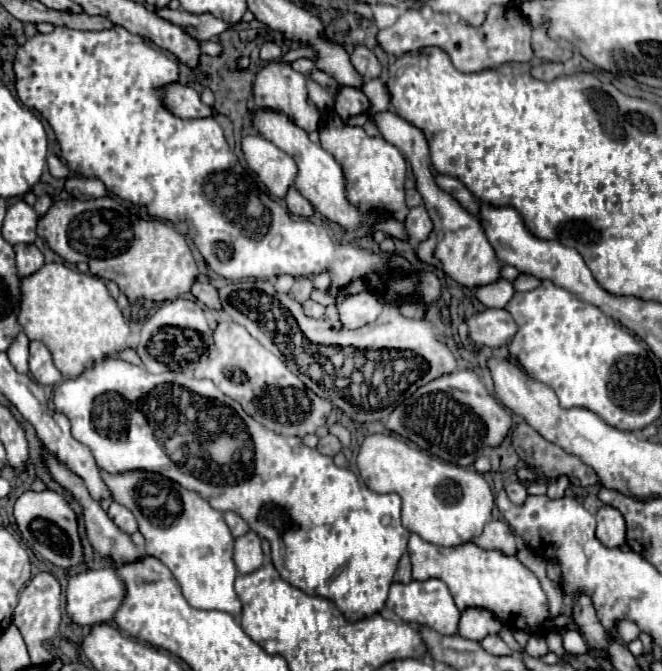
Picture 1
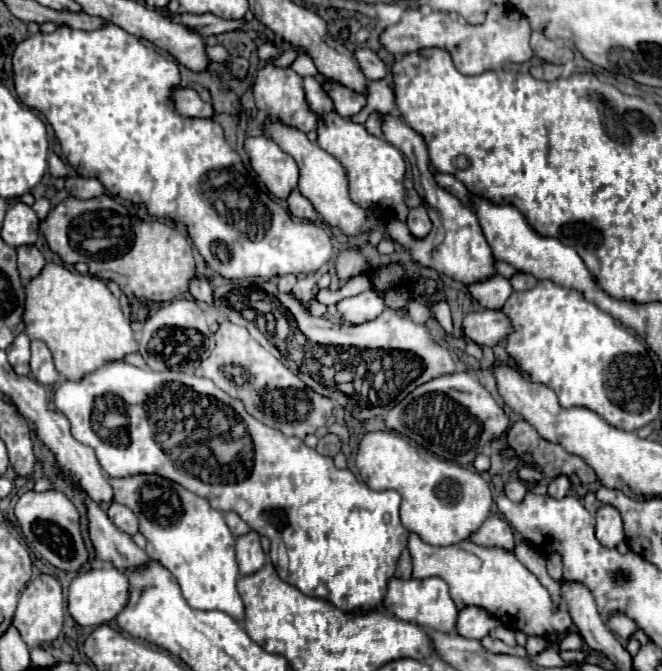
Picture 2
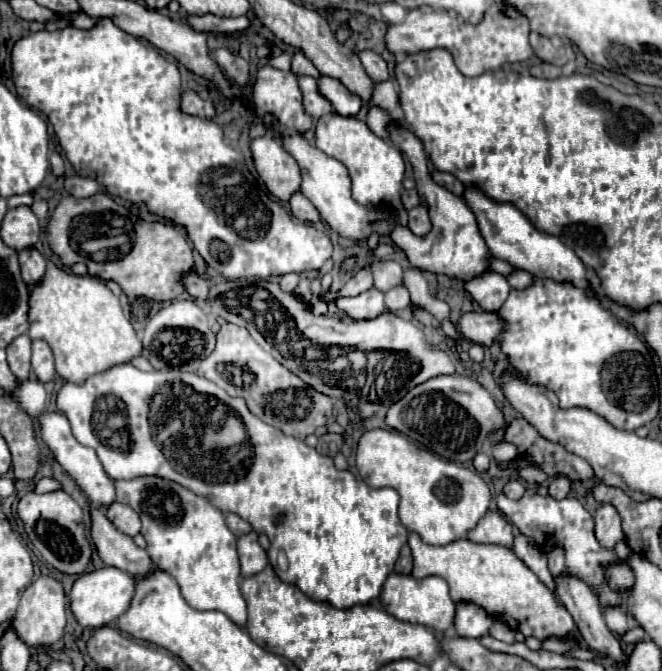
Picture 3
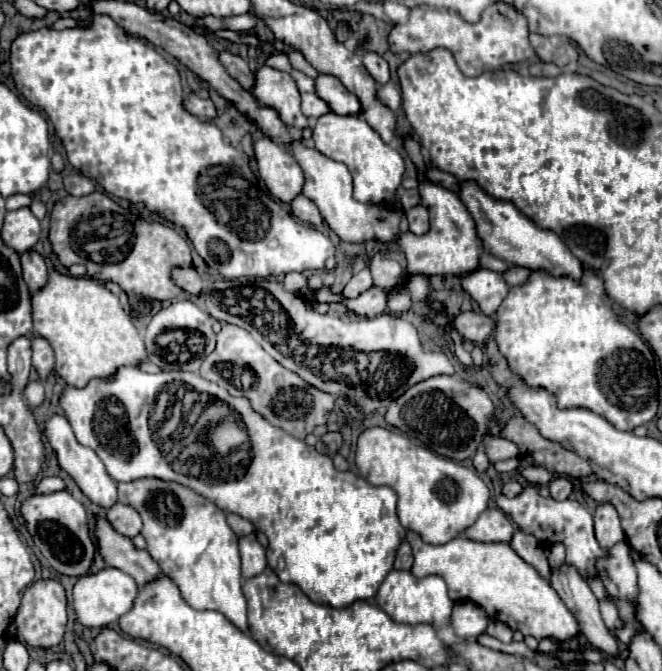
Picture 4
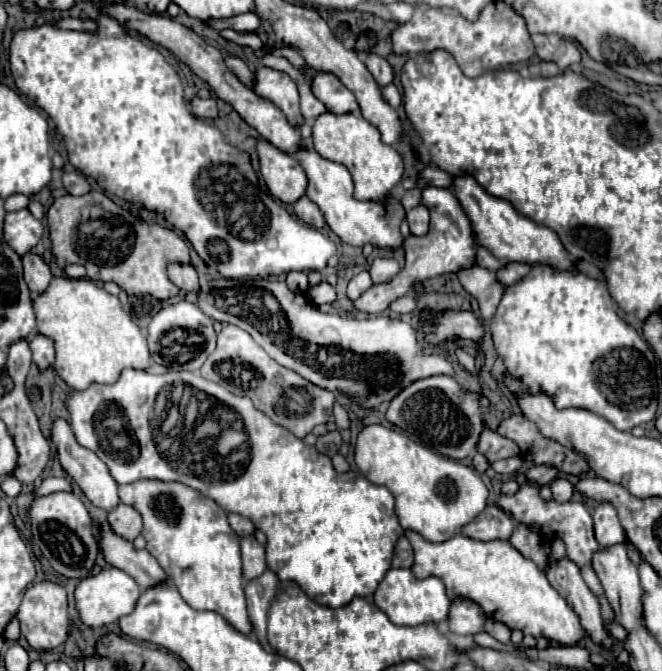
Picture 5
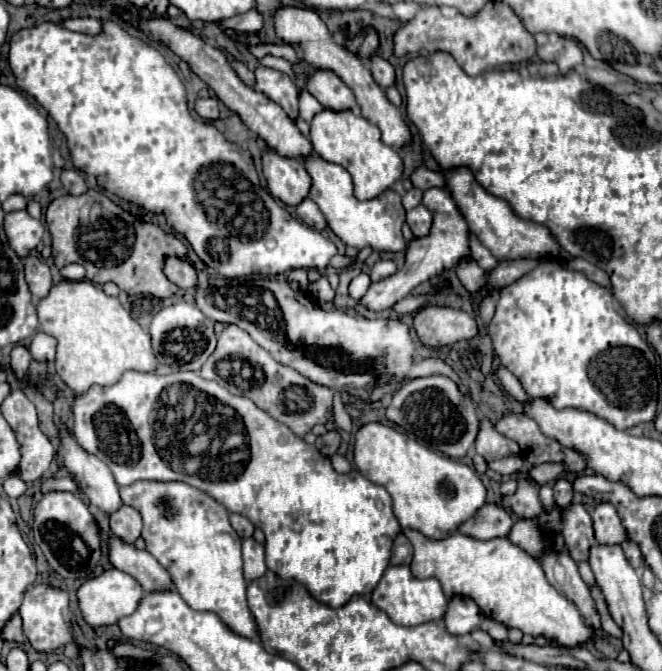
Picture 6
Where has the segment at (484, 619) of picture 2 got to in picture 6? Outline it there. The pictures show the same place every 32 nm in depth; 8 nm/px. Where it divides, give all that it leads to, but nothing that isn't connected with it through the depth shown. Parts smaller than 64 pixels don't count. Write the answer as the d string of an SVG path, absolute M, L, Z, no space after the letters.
M452 596L448 600L448 608L444 612L444 624L450 634L462 636L478 628L482 620L480 608L476 610L476 602L466 596Z

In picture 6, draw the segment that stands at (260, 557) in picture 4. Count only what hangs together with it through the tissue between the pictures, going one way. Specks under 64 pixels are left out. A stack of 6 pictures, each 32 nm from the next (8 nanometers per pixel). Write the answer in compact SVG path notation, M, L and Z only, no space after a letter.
M254 538L242 540L242 558L244 558L244 578L246 582L258 580L266 574L266 562L264 562L264 546L258 544Z

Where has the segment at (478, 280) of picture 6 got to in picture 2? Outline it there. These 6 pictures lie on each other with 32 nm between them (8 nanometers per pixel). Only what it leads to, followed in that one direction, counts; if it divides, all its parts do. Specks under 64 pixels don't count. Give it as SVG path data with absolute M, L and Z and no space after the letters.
M494 274L484 282L476 282L472 286L468 284L468 292L480 302L480 306L488 310L500 310L508 300L508 296L512 294L512 286L506 278L502 278L500 274Z

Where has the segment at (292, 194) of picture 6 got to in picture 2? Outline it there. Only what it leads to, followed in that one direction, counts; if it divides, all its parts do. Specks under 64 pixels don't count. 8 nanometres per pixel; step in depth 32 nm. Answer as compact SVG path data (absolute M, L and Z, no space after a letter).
M256 136L246 138L246 152L258 178L266 184L268 192L280 200L286 200L298 186L298 164L288 156L272 138Z

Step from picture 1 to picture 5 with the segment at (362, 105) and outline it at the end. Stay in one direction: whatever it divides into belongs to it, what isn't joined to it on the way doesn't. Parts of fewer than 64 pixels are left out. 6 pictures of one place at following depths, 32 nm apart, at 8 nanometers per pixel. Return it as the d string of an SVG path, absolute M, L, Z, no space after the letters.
M318 72L312 78L312 94L334 114L344 114L344 112L356 112L358 102L354 94L330 72Z

